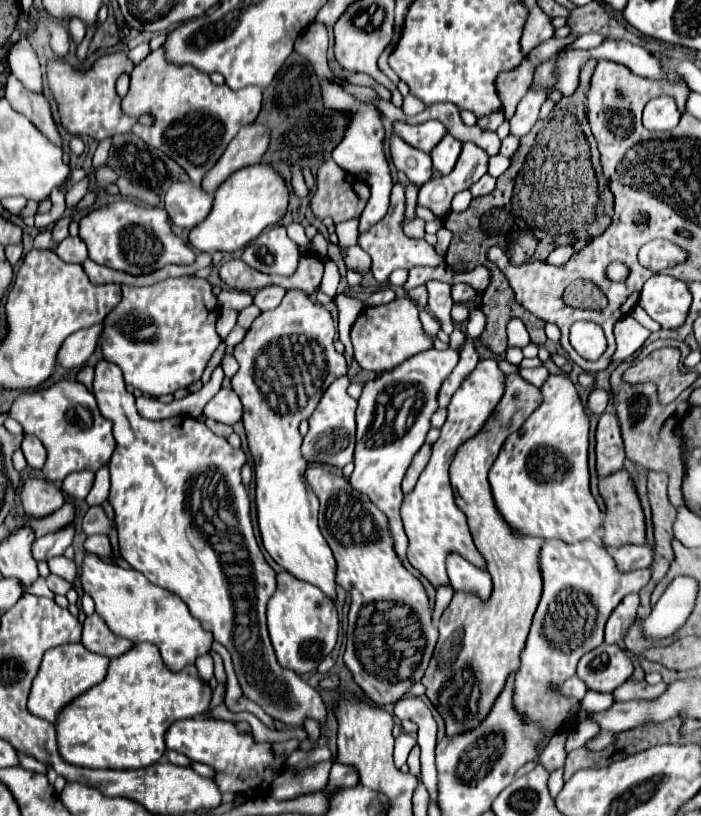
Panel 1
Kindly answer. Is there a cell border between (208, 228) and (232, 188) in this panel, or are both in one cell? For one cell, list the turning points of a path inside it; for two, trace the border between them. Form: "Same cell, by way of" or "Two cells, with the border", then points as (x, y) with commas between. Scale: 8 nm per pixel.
Same cell, by way of (228, 208)

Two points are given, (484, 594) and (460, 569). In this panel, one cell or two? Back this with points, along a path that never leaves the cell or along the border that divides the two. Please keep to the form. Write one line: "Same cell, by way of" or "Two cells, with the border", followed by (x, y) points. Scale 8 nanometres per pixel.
Same cell, by way of (475, 579)

